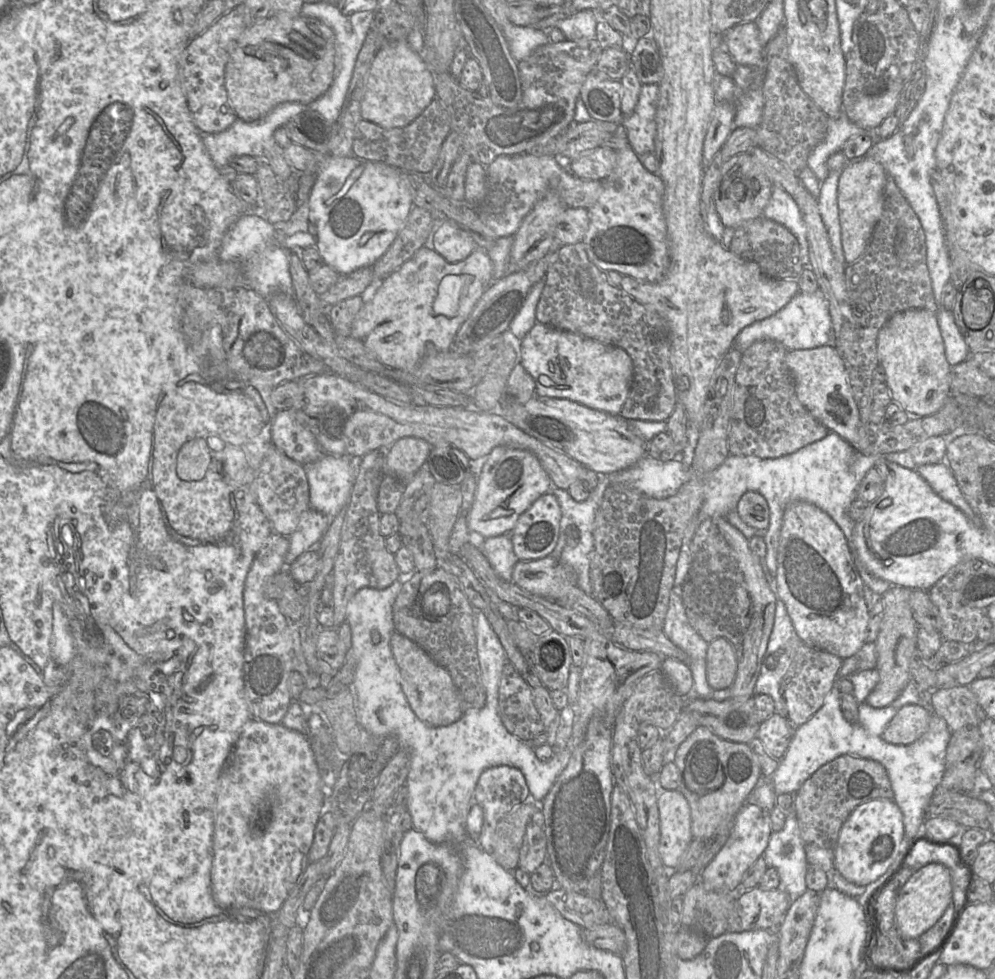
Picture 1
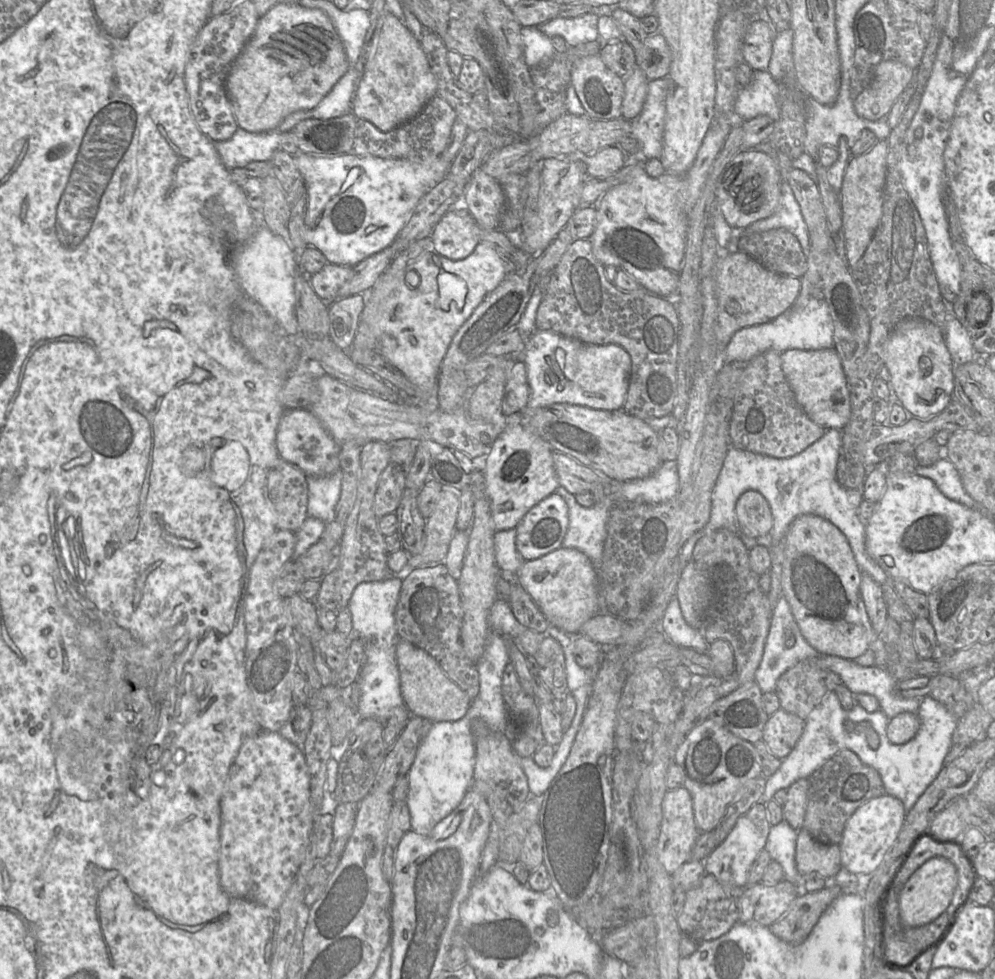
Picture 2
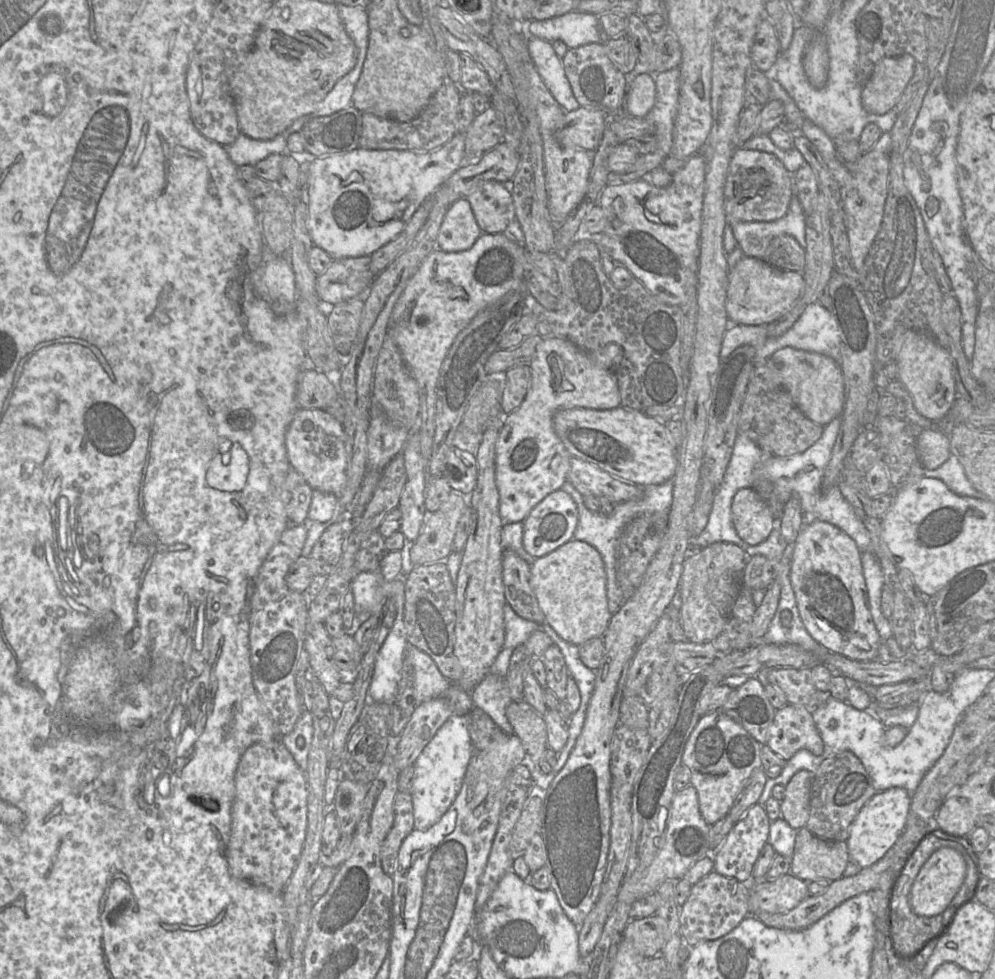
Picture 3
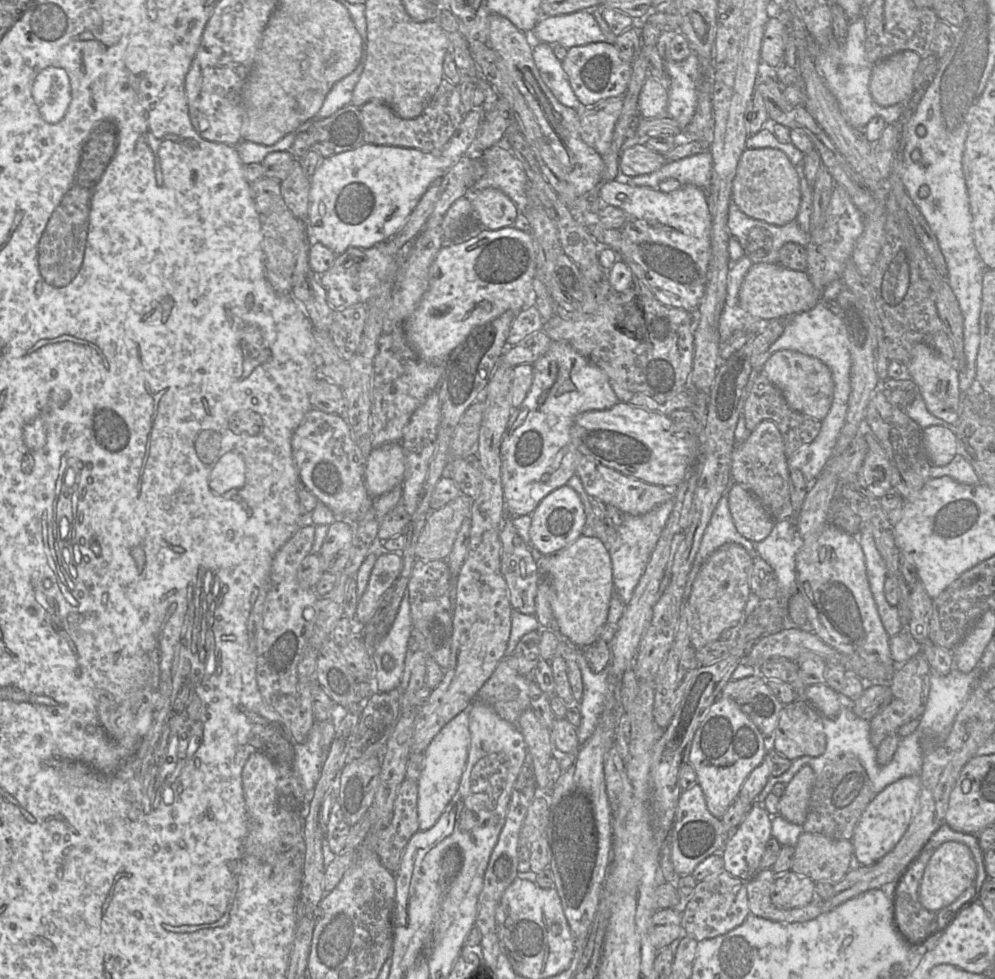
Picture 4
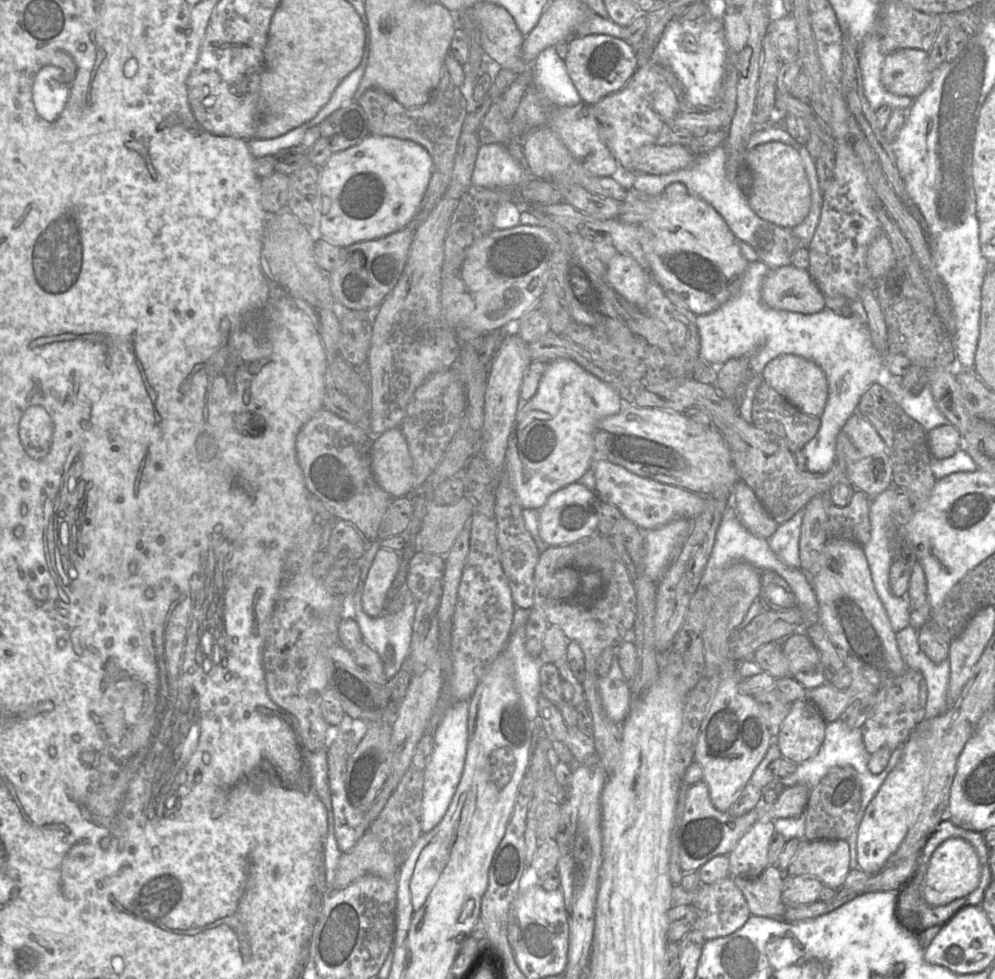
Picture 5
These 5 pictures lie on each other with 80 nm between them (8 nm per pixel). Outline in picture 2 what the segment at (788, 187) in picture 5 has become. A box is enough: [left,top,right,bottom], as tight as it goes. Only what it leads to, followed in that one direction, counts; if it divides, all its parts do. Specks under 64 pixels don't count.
[715,150,782,228]

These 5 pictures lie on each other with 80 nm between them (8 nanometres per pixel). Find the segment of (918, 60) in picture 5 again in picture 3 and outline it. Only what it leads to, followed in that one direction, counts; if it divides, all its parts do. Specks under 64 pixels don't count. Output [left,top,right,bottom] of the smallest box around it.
[861,54,916,115]

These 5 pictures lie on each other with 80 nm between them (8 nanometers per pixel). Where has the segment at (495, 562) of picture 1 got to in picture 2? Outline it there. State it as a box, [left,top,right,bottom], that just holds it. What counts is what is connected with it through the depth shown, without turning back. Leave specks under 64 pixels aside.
[494,528,526,574]

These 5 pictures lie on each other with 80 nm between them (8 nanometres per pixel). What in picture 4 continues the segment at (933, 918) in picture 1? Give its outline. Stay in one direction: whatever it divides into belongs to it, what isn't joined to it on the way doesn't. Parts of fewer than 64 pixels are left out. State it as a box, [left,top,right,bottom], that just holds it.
[919,842,977,912]

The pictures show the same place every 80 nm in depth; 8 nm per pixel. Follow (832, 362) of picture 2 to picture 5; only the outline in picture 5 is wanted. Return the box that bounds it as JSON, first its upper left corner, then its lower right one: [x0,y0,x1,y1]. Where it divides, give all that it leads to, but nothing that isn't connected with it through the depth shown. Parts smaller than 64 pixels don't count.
[761,354,828,418]

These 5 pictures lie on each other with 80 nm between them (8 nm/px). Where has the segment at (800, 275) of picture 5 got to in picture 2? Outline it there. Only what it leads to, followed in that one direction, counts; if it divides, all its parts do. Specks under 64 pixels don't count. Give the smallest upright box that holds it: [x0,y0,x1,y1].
[716,249,801,351]

